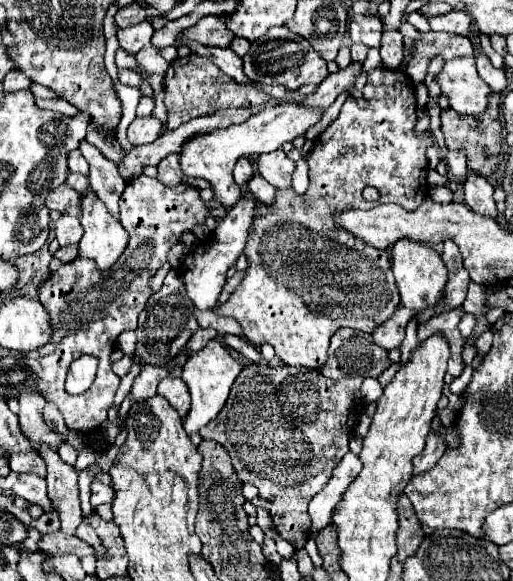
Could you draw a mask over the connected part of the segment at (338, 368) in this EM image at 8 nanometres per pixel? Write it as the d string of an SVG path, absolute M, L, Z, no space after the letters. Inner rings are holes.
M343 328L337 330L337 334L333 334L327 366L325 368L321 366L321 374L333 380L347 376L377 378L387 366L389 366L387 352L373 342L373 334Z

